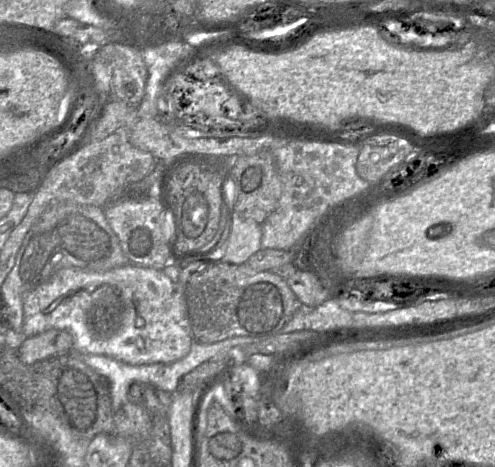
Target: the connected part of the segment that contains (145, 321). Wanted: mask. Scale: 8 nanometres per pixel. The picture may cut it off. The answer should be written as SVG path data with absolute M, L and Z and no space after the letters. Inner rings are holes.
M132 263L106 271L61 269L45 283L24 293L23 332L26 337L51 329L68 331L76 351L107 355L131 365L172 363L185 357L192 345L185 285L172 281L162 269Z

